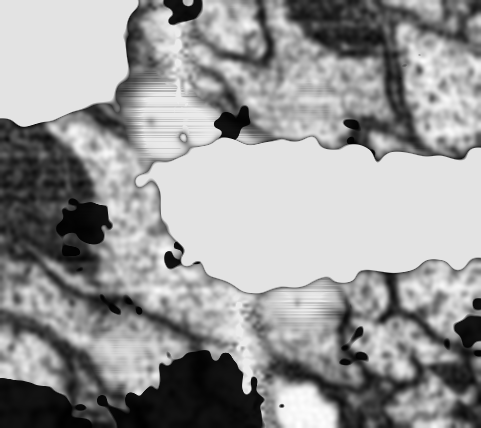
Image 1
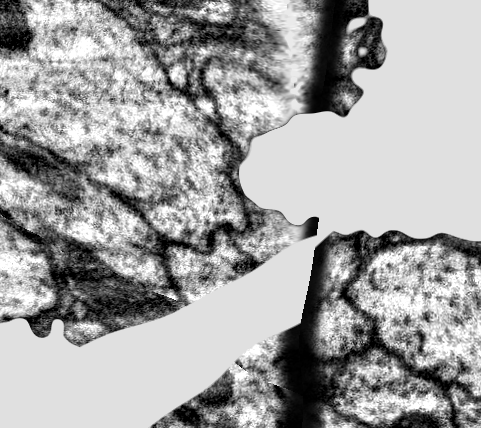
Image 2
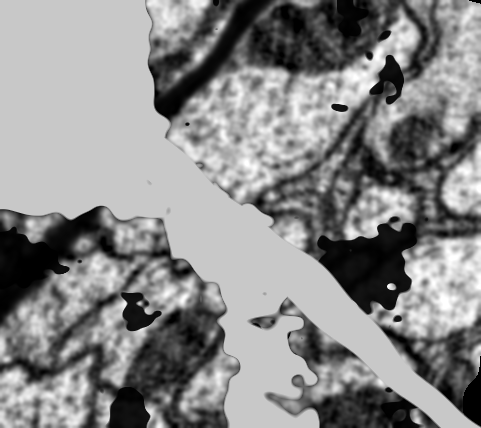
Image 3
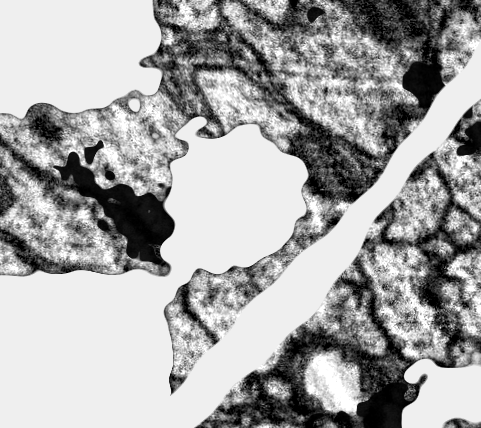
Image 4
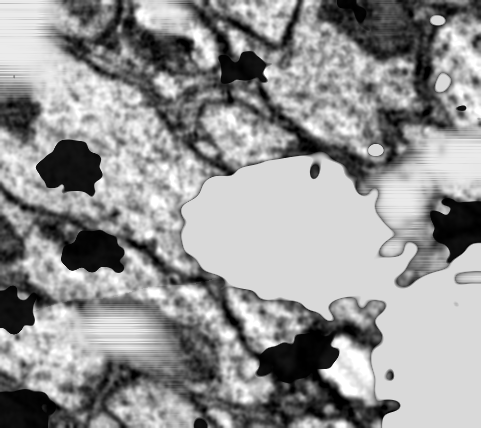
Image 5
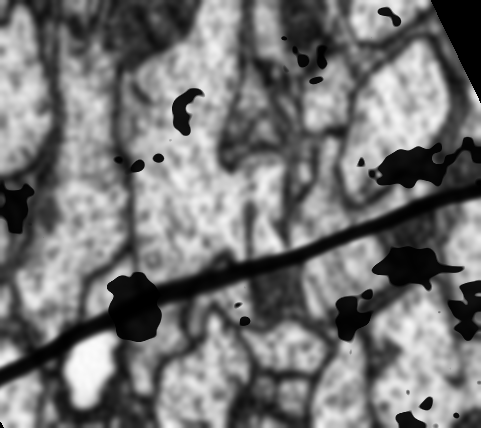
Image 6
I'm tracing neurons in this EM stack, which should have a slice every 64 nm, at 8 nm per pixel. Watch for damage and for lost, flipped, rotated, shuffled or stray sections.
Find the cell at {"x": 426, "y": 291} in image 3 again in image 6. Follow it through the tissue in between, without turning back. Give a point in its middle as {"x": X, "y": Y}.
{"x": 399, "y": 110}

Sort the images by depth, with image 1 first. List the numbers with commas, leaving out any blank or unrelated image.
1, 6, 3, 4, 5, 2

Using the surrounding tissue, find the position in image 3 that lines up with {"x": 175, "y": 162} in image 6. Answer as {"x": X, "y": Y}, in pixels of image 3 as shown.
{"x": 203, "y": 146}

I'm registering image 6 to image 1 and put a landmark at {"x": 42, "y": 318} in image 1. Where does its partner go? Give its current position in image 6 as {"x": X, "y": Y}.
{"x": 71, "y": 123}

